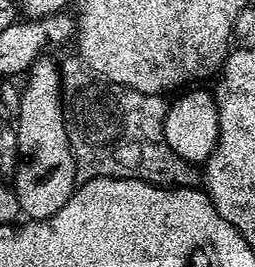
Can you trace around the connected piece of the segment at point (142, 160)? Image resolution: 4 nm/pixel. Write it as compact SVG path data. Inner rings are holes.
M71 56L61 63L62 111L66 113L68 140L74 153L74 167L78 170L79 183L91 182L94 178L139 178L142 182L153 182L163 188L190 188L199 181L195 167L181 158L164 136L167 99L160 94L141 94L127 86L107 82L86 69L85 62Z

